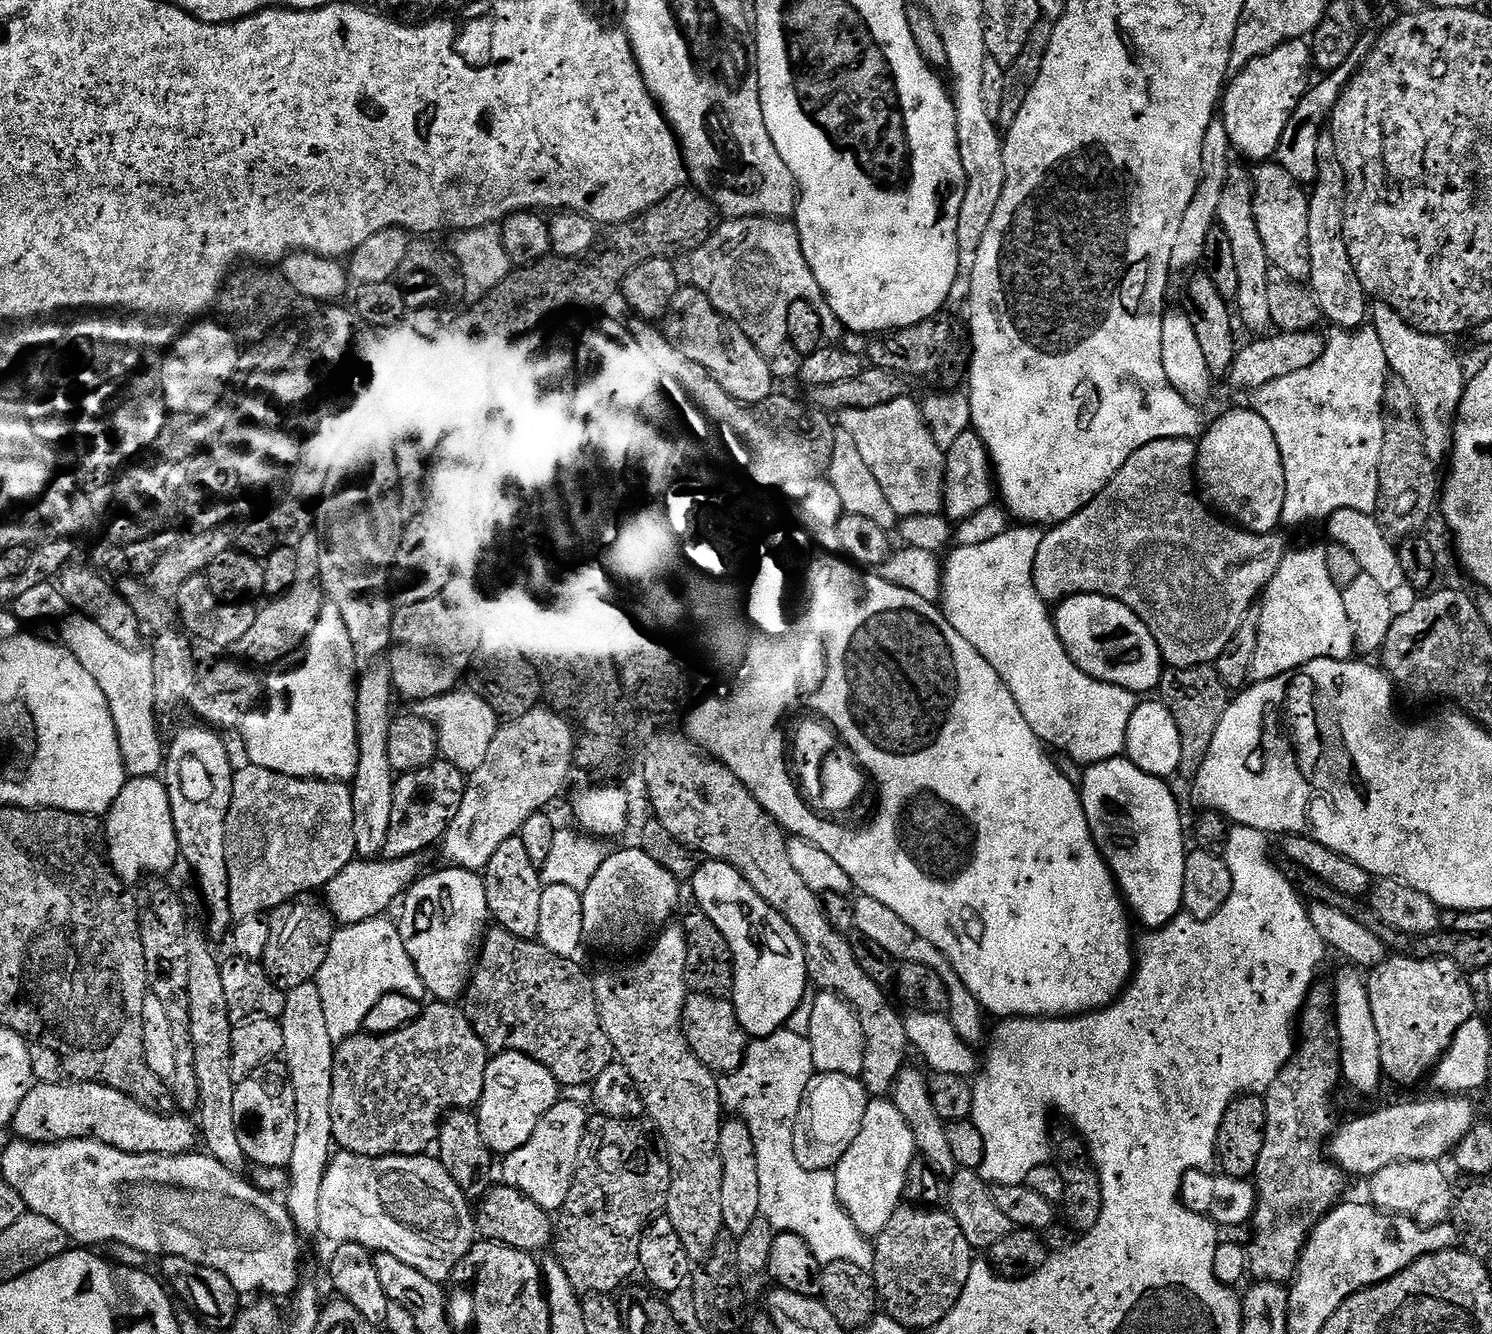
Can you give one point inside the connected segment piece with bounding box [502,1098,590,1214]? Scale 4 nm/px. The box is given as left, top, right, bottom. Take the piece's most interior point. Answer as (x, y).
(544, 1170)

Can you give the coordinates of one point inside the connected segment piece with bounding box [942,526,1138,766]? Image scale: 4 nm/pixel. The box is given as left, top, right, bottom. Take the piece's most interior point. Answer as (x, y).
(989, 597)

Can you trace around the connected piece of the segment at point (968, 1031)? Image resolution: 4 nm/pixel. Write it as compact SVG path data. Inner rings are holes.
M863 894L857 895L854 900L854 922L856 923L856 932L864 935L870 943L877 944L886 955L893 956L896 960L905 960L904 964L908 966L921 964L924 968L933 968L937 978L944 983L942 988L947 993L946 1015L951 1020L954 1030L958 1030L960 1037L969 1044L979 1045L979 1040L984 1036L986 1013L974 998L974 994L970 994L970 990L966 990L962 978L958 978L954 966L946 958L946 954L942 954L942 950L938 950L933 944L926 942L926 938L922 938L914 930L910 930L910 926L906 926L906 922L902 922L902 918L898 918L898 914L894 914L894 910L890 910L890 906L882 906L882 902L878 902L878 898L870 898Z

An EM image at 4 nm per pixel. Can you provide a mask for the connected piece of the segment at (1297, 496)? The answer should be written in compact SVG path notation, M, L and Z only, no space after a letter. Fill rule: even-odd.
M1363 326L1355 331L1341 331L1338 335L1327 341L1322 358L1314 366L1306 370L1298 370L1298 374L1286 374L1286 378L1278 378L1261 388L1251 389L1251 411L1257 412L1266 418L1266 426L1274 434L1278 442L1278 454L1282 454L1282 466L1286 474L1286 498L1282 506L1282 521L1285 525L1296 528L1299 524L1308 524L1311 520L1327 521L1329 516L1343 508L1353 508L1359 512L1375 513L1378 494L1380 493L1380 459L1382 458L1382 438L1384 437L1384 423L1382 422L1382 398L1384 388L1390 379L1390 369L1386 362L1386 350L1382 350L1382 342L1378 342L1378 334L1371 326Z

